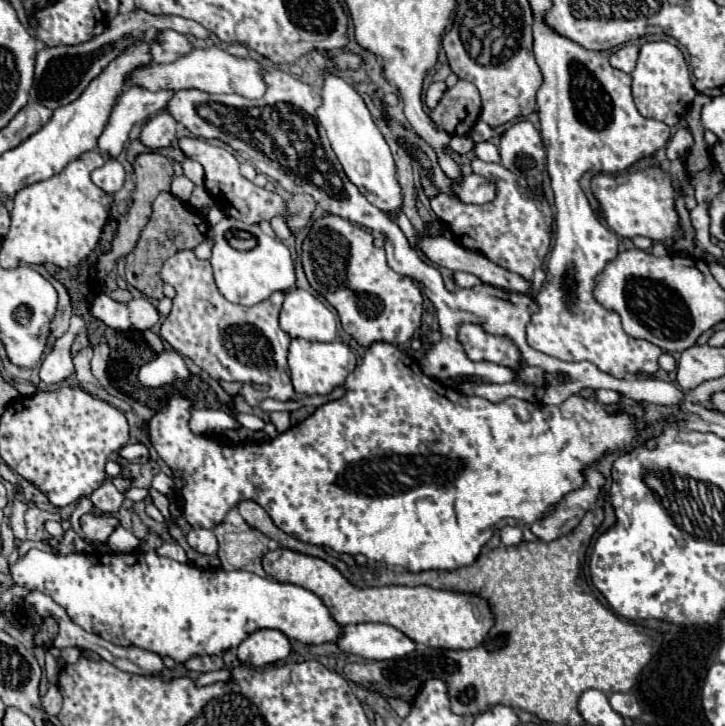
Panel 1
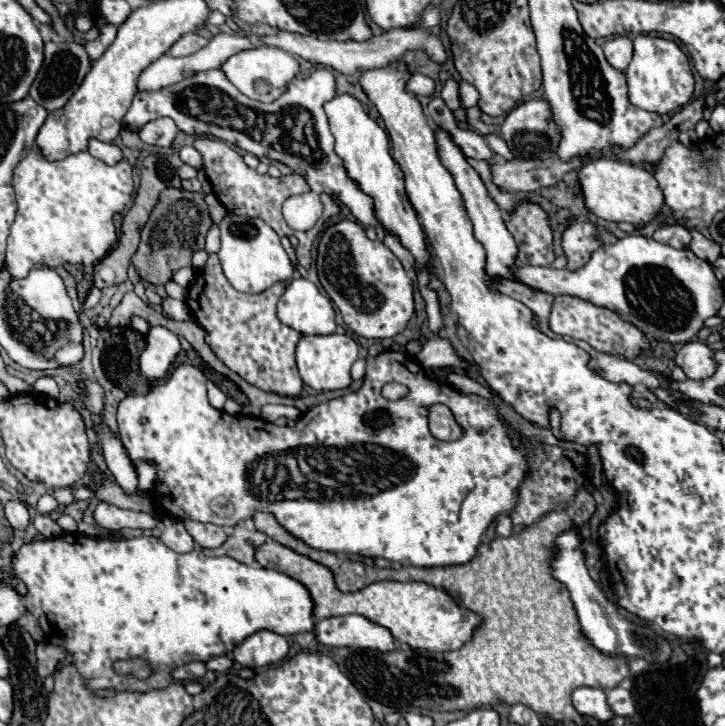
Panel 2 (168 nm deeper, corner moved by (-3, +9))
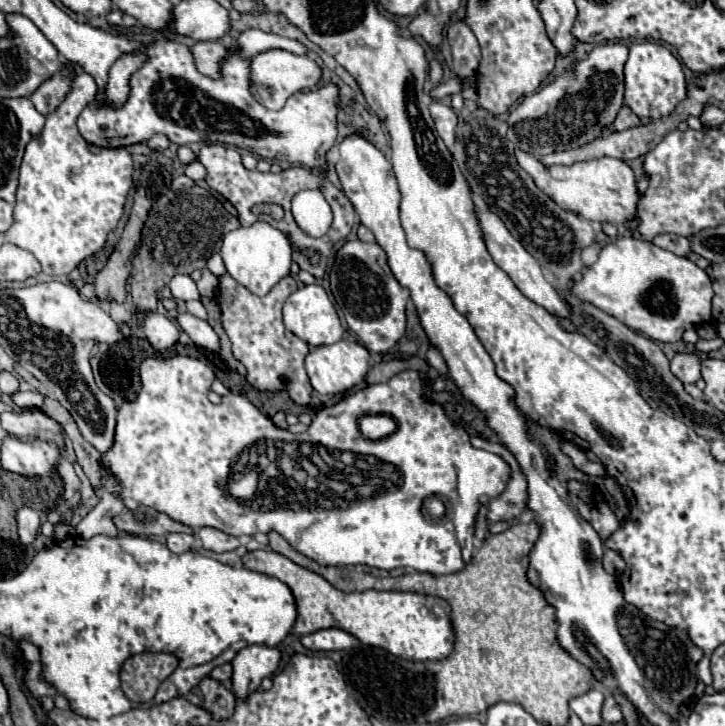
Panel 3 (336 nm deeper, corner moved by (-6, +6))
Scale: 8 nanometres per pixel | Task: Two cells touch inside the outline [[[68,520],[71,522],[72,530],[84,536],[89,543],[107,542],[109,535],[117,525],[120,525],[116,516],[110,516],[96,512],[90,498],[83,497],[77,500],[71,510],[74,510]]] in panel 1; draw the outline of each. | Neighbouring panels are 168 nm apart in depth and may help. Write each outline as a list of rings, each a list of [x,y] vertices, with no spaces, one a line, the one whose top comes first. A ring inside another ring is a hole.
[[[83,497],[82,499],[77,500],[76,504],[73,505],[71,510],[74,509],[75,511],[71,513],[71,516],[68,515],[67,518],[71,522],[72,530],[76,531],[78,534],[81,534],[79,518],[82,515],[86,515],[95,511],[93,502],[91,502],[90,498]]]
[[[91,512],[79,518],[80,532],[89,543],[107,542],[109,535],[117,525],[120,525],[116,516],[102,514],[101,512]]]

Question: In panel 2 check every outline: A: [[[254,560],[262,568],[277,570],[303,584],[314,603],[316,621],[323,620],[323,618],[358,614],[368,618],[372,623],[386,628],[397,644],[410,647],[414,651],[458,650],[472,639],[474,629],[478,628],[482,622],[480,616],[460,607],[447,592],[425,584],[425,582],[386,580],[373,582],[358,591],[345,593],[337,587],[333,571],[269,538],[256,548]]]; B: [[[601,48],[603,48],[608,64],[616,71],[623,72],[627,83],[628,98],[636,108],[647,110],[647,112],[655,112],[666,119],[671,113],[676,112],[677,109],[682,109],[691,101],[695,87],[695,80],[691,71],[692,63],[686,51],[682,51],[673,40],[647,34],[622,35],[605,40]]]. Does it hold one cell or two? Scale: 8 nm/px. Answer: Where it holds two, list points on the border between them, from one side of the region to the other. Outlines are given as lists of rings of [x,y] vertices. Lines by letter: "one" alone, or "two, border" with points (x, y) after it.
A: one
B: two, border (632, 36), (632, 56), (624, 72)

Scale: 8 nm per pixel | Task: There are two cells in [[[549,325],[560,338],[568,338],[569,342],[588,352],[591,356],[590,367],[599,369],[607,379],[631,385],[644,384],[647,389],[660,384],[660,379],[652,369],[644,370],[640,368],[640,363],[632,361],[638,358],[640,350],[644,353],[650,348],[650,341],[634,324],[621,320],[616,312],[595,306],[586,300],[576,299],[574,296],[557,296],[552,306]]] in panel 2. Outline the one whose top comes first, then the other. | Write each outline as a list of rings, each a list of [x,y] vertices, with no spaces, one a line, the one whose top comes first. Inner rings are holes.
[[[557,296],[552,306],[549,318],[550,329],[560,338],[585,340],[600,352],[615,353],[623,359],[638,358],[638,352],[646,352],[650,348],[650,341],[634,324],[620,319],[616,312],[595,306],[586,300],[576,299],[574,296]]]
[[[568,339],[591,356],[590,367],[599,369],[604,377],[611,381],[623,381],[631,385],[644,384],[647,389],[655,388],[660,384],[660,379],[649,368],[640,368],[640,363],[634,363],[631,359],[623,359],[615,353],[605,353],[595,350],[585,340]]]

